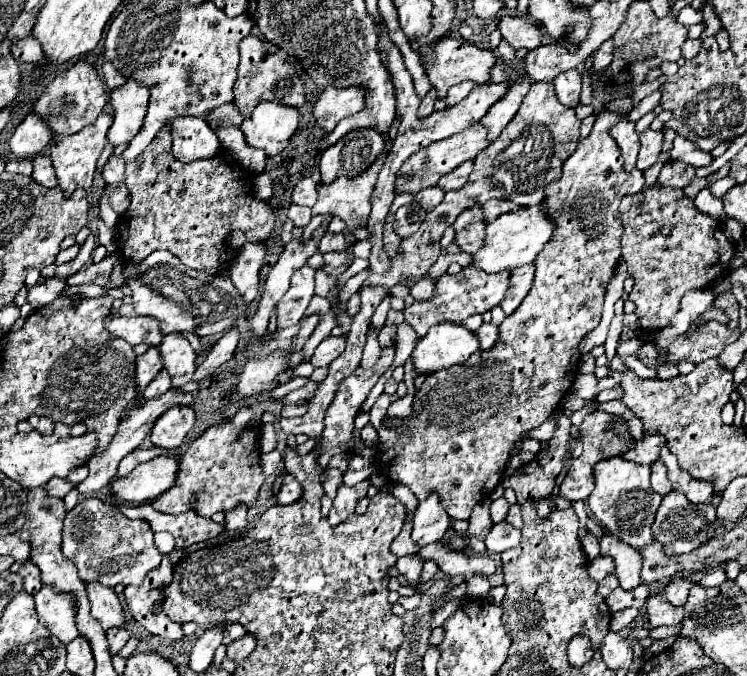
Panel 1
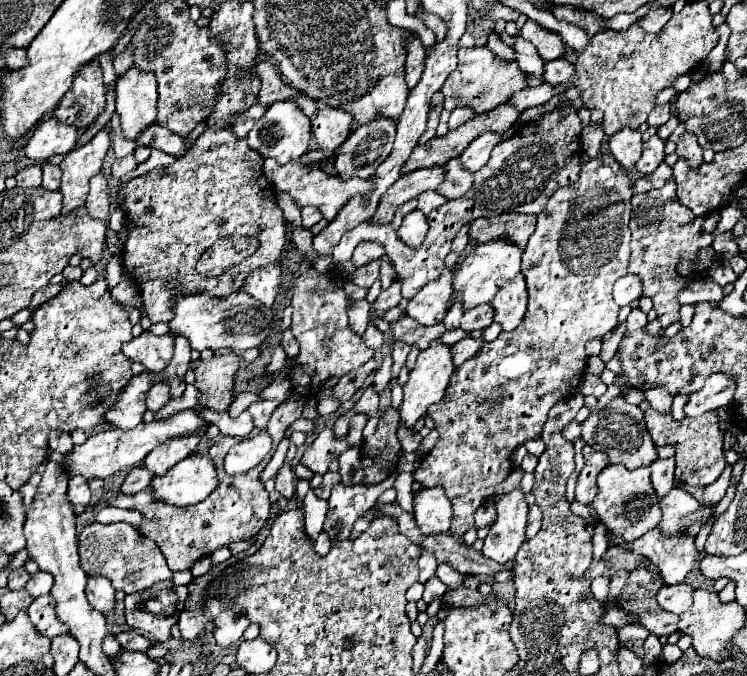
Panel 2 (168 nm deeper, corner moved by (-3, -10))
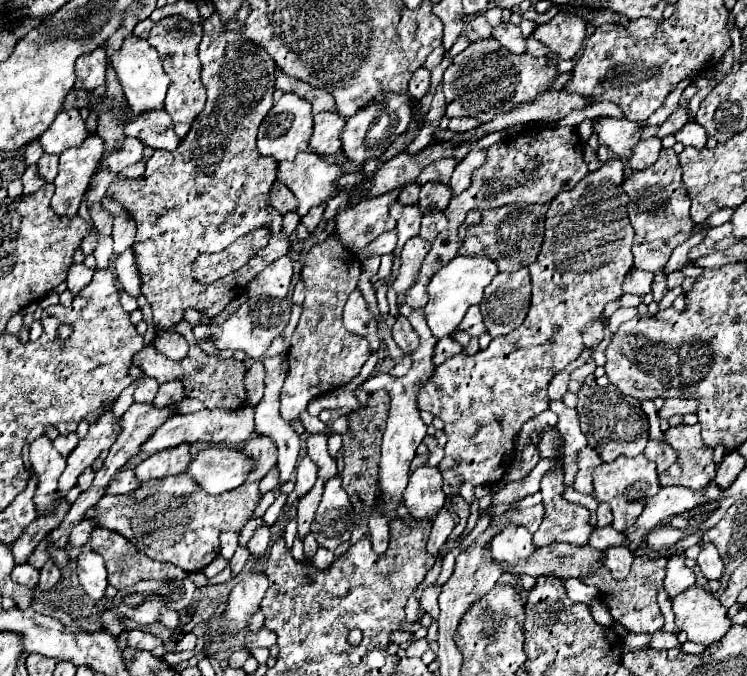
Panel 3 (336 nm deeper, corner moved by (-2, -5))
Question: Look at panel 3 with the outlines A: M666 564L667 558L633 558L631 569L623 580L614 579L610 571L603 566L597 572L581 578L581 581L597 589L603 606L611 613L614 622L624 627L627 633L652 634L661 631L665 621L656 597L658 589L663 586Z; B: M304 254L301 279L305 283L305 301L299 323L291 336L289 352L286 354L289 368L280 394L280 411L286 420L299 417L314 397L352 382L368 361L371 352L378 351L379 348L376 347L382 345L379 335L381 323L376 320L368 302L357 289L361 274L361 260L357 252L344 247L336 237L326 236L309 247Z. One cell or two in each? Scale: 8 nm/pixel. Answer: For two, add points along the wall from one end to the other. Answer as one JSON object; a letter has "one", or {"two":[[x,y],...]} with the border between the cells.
{"A":"one","B":{"two":[[356,287],[347,297],[342,309],[342,323],[346,329],[363,336],[372,350]]}}

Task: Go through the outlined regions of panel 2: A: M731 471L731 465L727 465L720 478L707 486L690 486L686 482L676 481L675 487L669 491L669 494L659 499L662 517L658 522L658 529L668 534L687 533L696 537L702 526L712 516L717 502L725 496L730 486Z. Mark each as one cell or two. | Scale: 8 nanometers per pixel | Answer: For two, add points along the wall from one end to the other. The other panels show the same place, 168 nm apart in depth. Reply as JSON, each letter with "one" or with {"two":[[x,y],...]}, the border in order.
{"A":{"two":[[675,487],[684,489],[703,505],[713,507]]}}

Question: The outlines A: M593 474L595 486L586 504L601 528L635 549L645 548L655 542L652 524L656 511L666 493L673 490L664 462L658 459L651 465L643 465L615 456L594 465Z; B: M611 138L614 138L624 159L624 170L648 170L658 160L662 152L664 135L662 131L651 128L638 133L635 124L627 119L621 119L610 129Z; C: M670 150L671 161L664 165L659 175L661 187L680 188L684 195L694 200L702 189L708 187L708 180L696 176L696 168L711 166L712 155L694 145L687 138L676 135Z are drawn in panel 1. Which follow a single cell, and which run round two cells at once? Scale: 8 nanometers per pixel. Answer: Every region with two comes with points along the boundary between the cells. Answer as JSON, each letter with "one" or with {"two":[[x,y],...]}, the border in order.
{"A":{"two":[[650,465],[650,486],[663,496]]},"B":{"two":[[639,133],[640,145],[636,154],[636,167]]},"C":{"two":[[671,161],[680,159],[683,162],[689,163],[695,169]]}}

